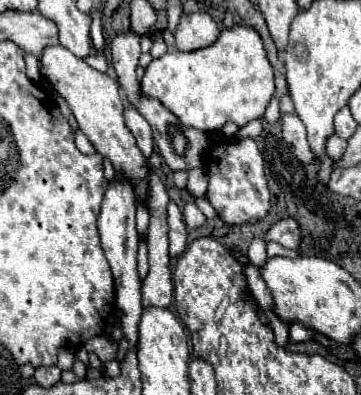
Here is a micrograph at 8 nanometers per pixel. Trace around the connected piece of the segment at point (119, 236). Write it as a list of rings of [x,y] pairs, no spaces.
[[[113,180],[105,192],[101,214],[99,214],[99,234],[101,234],[101,246],[105,250],[105,256],[109,260],[113,280],[115,280],[115,302],[123,310],[123,334],[125,338],[137,346],[137,324],[141,318],[141,280],[137,274],[137,246],[139,246],[139,234],[135,228],[135,194],[127,180]]]

